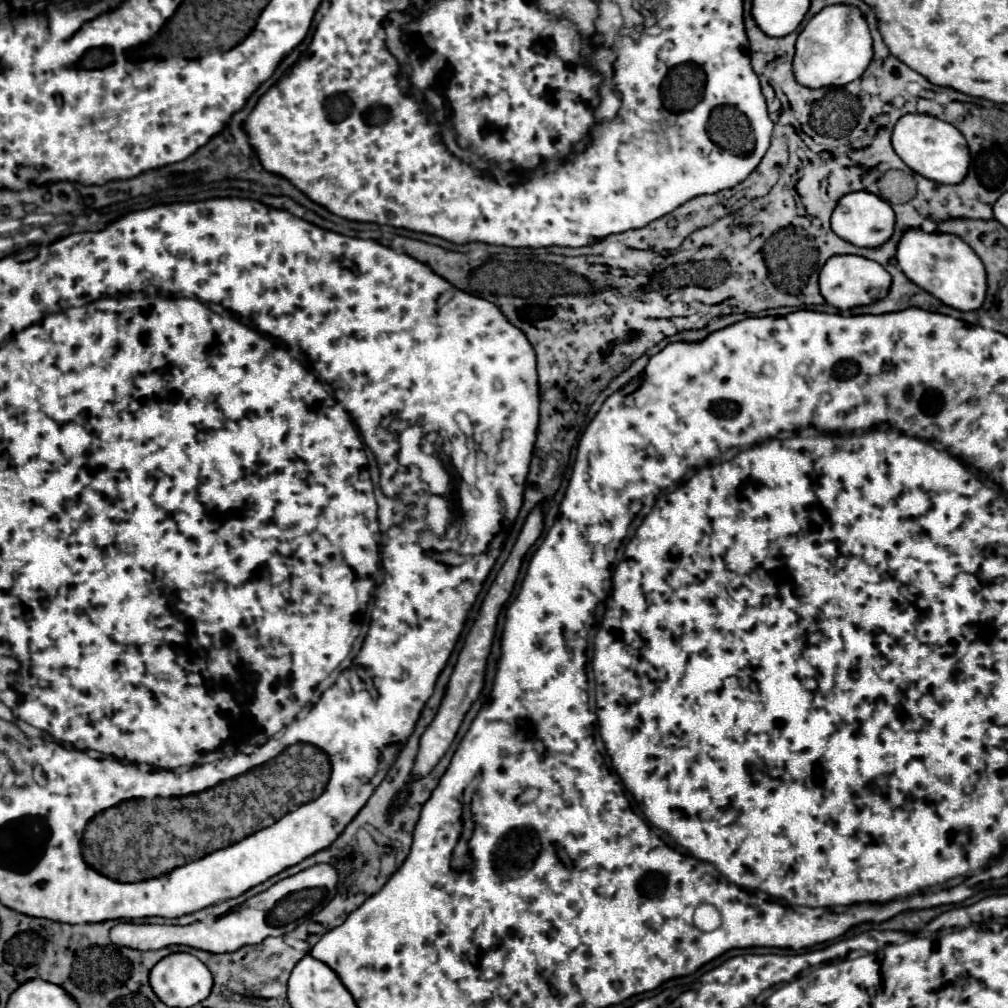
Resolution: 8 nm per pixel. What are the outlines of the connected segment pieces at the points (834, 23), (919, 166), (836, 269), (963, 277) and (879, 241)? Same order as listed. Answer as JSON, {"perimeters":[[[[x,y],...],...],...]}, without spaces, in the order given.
{"perimeters":[[[[844,4],[822,8],[796,40],[794,80],[806,88],[822,88],[830,84],[848,84],[864,74],[872,60],[872,36],[864,16]]],[[[928,114],[902,116],[894,126],[892,146],[910,170],[938,184],[958,184],[966,178],[966,172],[970,168],[970,150],[966,138],[952,124],[936,116]]],[[[832,256],[820,272],[820,292],[828,304],[838,310],[850,310],[854,306],[868,306],[882,300],[892,284],[892,276],[874,260],[862,256]]],[[[906,230],[898,244],[898,266],[922,290],[930,292],[942,304],[960,312],[978,310],[986,298],[986,268],[974,250],[958,236],[926,234],[922,230]]],[[[864,190],[850,192],[838,202],[838,206],[832,214],[832,230],[842,240],[846,240],[858,248],[880,248],[894,234],[894,210],[890,208],[890,204],[886,200],[882,200],[876,194],[870,194]]]]}

